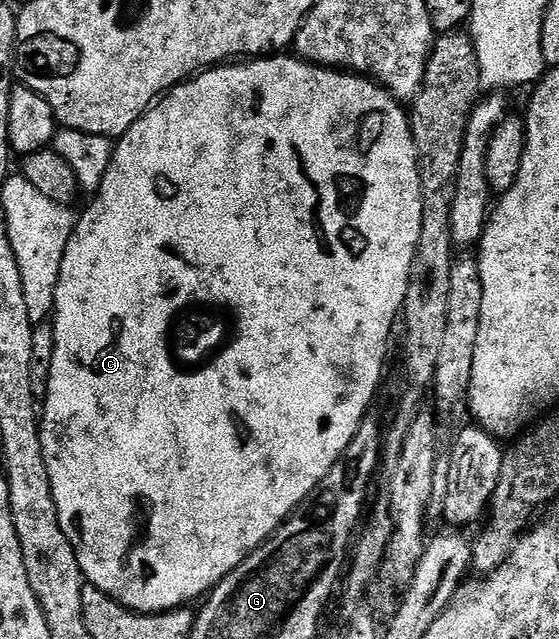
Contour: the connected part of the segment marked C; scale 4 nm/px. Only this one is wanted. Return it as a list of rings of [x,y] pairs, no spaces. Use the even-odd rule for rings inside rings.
[[[271,53],[271,54],[269,54],[269,55],[267,55],[267,56],[265,56],[265,57],[254,57],[254,58],[251,58],[251,59],[250,59],[250,60],[249,60],[249,61],[234,61],[234,62],[231,62],[231,63],[230,63],[230,64],[229,64],[229,65],[219,65],[219,66],[217,66],[217,67],[212,67],[212,68],[209,68],[209,69],[207,69],[207,70],[205,70],[205,71],[203,71],[203,72],[201,72],[201,73],[199,73],[199,74],[197,74],[197,75],[195,75],[195,76],[193,76],[193,77],[191,77],[191,78],[189,78],[189,79],[187,79],[187,80],[186,80],[186,82],[184,82],[184,83],[180,83],[180,84],[178,84],[178,86],[177,86],[177,87],[173,87],[173,88],[172,88],[172,89],[171,89],[171,91],[167,91],[167,92],[166,92],[166,94],[165,94],[165,95],[163,95],[163,96],[162,96],[162,98],[161,98],[161,99],[159,99],[159,100],[158,100],[158,102],[157,102],[157,103],[155,103],[155,104],[154,104],[154,106],[153,106],[153,107],[151,107],[151,108],[150,108],[150,110],[149,110],[149,111],[147,111],[147,112],[146,112],[146,114],[145,114],[145,115],[141,115],[141,116],[140,116],[140,118],[139,118],[139,119],[138,119],[138,120],[137,120],[137,121],[136,121],[136,125],[132,125],[132,129],[128,129],[128,133],[124,133],[124,134],[123,134],[123,135],[122,135],[122,137],[121,137],[121,139],[119,139],[119,140],[117,140],[117,142],[115,142],[115,143],[114,143],[114,152],[113,152],[113,153],[112,153],[112,161],[111,161],[111,162],[110,162],[110,164],[109,164],[109,165],[108,165],[108,173],[104,173],[104,181],[103,181],[103,182],[102,182],[102,184],[101,184],[101,185],[100,185],[100,189],[99,189],[99,190],[98,190],[98,191],[97,191],[97,192],[96,192],[96,194],[95,194],[95,195],[94,195],[94,196],[93,196],[93,198],[91,198],[91,199],[94,199],[94,200],[92,200],[92,201],[91,201],[91,203],[90,203],[90,208],[88,208],[88,209],[87,209],[87,211],[86,211],[86,212],[84,212],[84,213],[83,213],[83,215],[81,215],[81,214],[79,214],[79,215],[78,215],[78,216],[77,216],[77,219],[76,219],[76,222],[75,222],[75,224],[74,224],[74,232],[73,232],[73,233],[72,233],[72,237],[71,237],[71,238],[70,238],[70,240],[69,240],[69,241],[68,241],[68,249],[64,249],[64,261],[63,261],[63,262],[62,262],[62,264],[61,264],[61,265],[60,265],[60,281],[59,281],[59,282],[58,282],[58,284],[57,284],[57,285],[56,285],[56,301],[55,301],[55,302],[54,302],[54,314],[53,314],[53,316],[52,316],[52,322],[53,322],[53,325],[54,325],[54,333],[55,333],[55,355],[54,355],[54,356],[53,356],[53,357],[52,357],[52,365],[51,365],[51,375],[50,375],[50,376],[49,376],[49,377],[48,377],[48,381],[47,381],[47,393],[46,393],[46,395],[45,395],[45,398],[44,398],[44,402],[43,402],[43,403],[42,403],[42,404],[41,404],[41,407],[40,407],[40,426],[39,426],[39,429],[38,429],[38,432],[39,432],[39,433],[40,433],[40,441],[41,441],[41,442],[42,442],[42,456],[43,456],[43,457],[44,457],[44,465],[45,465],[45,466],[46,466],[46,468],[47,468],[47,469],[48,469],[48,481],[49,481],[49,482],[50,482],[50,484],[51,484],[51,485],[52,485],[52,497],[53,497],[53,498],[54,498],[54,500],[55,500],[55,501],[56,501],[56,513],[57,513],[57,514],[58,514],[58,516],[59,516],[59,517],[60,517],[60,529],[64,529],[64,537],[68,537],[68,541],[69,541],[69,542],[70,542],[70,544],[71,544],[71,545],[72,545],[72,549],[73,549],[73,550],[74,550],[74,552],[75,552],[75,553],[76,553],[76,561],[77,561],[77,562],[78,562],[78,564],[79,564],[79,565],[80,565],[80,569],[81,569],[81,570],[82,570],[82,578],[83,578],[83,580],[85,580],[85,582],[86,582],[86,583],[87,583],[87,584],[89,584],[89,586],[92,586],[92,587],[95,587],[95,588],[96,588],[96,589],[100,589],[100,590],[101,590],[101,591],[102,591],[102,592],[103,592],[103,593],[105,593],[105,595],[107,595],[107,596],[108,596],[108,597],[112,597],[112,598],[113,598],[113,599],[114,599],[114,600],[116,600],[116,601],[117,601],[117,603],[122,603],[122,604],[123,604],[123,605],[125,605],[125,606],[126,606],[126,607],[127,607],[127,609],[129,609],[129,610],[130,610],[130,611],[136,611],[136,612],[139,612],[139,613],[141,613],[141,614],[143,614],[143,615],[156,615],[156,614],[158,614],[158,612],[160,612],[160,611],[176,611],[176,610],[179,610],[179,609],[182,609],[182,608],[185,608],[185,607],[186,607],[186,606],[187,606],[187,605],[190,605],[190,602],[192,602],[192,601],[193,601],[193,599],[198,599],[198,598],[199,598],[199,599],[198,599],[198,600],[201,600],[201,599],[202,599],[202,598],[203,598],[203,597],[206,597],[206,596],[209,596],[209,594],[210,594],[210,592],[211,592],[211,591],[213,591],[213,590],[214,590],[214,588],[215,588],[215,587],[217,587],[217,585],[218,585],[218,582],[220,582],[220,581],[221,581],[221,579],[223,579],[223,578],[224,578],[224,577],[228,577],[228,573],[232,573],[232,572],[233,572],[233,571],[234,571],[234,570],[236,570],[236,569],[237,569],[237,567],[238,567],[238,566],[240,566],[240,564],[242,564],[242,562],[243,562],[243,561],[244,561],[244,560],[245,560],[245,559],[246,559],[246,558],[248,558],[248,557],[249,557],[249,555],[251,555],[251,553],[252,553],[252,552],[253,552],[253,551],[254,551],[254,550],[255,550],[255,549],[257,549],[257,548],[258,548],[258,546],[260,546],[260,544],[262,544],[262,543],[265,543],[265,542],[266,542],[266,540],[267,540],[267,539],[269,539],[269,538],[270,538],[270,536],[271,536],[271,535],[273,535],[273,534],[274,534],[274,532],[275,532],[275,531],[277,531],[277,530],[278,530],[278,528],[279,528],[279,527],[281,527],[281,526],[282,526],[282,524],[283,524],[283,523],[285,523],[285,522],[286,522],[286,520],[287,520],[287,519],[289,519],[289,518],[290,518],[290,515],[291,515],[291,514],[292,514],[292,512],[293,512],[293,511],[294,511],[294,510],[296,510],[296,509],[297,509],[297,508],[298,508],[298,506],[299,506],[299,505],[300,505],[300,504],[302,504],[302,503],[303,503],[303,502],[304,502],[304,501],[305,501],[305,500],[306,500],[306,498],[307,498],[307,497],[309,497],[309,496],[310,496],[310,495],[311,495],[311,493],[313,493],[313,492],[314,492],[314,490],[315,490],[315,489],[317,489],[317,488],[318,488],[318,486],[319,486],[319,485],[320,485],[320,481],[324,481],[324,477],[325,477],[325,476],[326,476],[326,475],[327,475],[327,474],[328,474],[328,472],[330,472],[330,470],[331,470],[331,469],[332,469],[332,465],[336,465],[336,461],[337,461],[337,460],[338,460],[338,459],[339,459],[339,458],[340,458],[340,456],[342,456],[342,454],[344,454],[344,452],[346,452],[346,450],[347,450],[347,449],[348,449],[348,445],[349,445],[349,444],[350,444],[350,442],[352,442],[352,440],[353,440],[353,439],[354,439],[354,438],[355,438],[355,437],[356,437],[356,429],[360,429],[360,425],[361,425],[361,424],[362,424],[362,418],[363,418],[363,417],[364,417],[364,416],[366,416],[366,414],[367,414],[367,413],[368,413],[368,412],[369,412],[369,411],[370,411],[370,410],[371,410],[371,407],[370,407],[370,402],[372,402],[372,401],[373,401],[373,399],[374,399],[374,394],[376,394],[376,393],[377,393],[377,391],[378,391],[378,386],[380,386],[380,385],[381,385],[381,383],[382,383],[382,370],[384,370],[384,369],[385,369],[385,367],[386,367],[386,350],[388,350],[388,349],[389,349],[389,347],[390,347],[390,334],[392,334],[392,333],[393,333],[393,331],[394,331],[394,322],[396,322],[396,321],[397,321],[397,319],[398,319],[398,322],[399,322],[399,319],[400,319],[400,316],[401,316],[401,315],[402,315],[402,306],[403,306],[403,305],[405,305],[405,304],[406,304],[406,294],[407,294],[407,293],[408,293],[408,285],[409,285],[409,284],[410,284],[410,274],[411,274],[411,273],[412,273],[412,261],[413,261],[413,260],[414,260],[414,258],[415,258],[415,257],[416,257],[416,245],[417,245],[417,244],[418,244],[418,242],[419,242],[419,241],[420,241],[420,225],[421,225],[421,224],[422,224],[422,190],[421,190],[421,189],[420,189],[420,173],[419,173],[419,172],[418,172],[418,150],[417,150],[417,149],[416,149],[416,141],[415,141],[415,140],[414,140],[414,134],[413,134],[413,133],[412,133],[412,129],[411,129],[411,128],[410,128],[410,117],[409,117],[409,114],[408,114],[408,111],[407,111],[407,108],[406,108],[406,107],[405,107],[405,106],[403,106],[403,104],[402,104],[402,103],[401,103],[401,102],[399,102],[399,100],[397,100],[397,99],[395,99],[395,98],[394,98],[394,96],[393,96],[393,95],[391,95],[391,94],[390,94],[390,92],[389,92],[389,91],[387,91],[387,90],[386,90],[386,88],[385,88],[385,87],[383,87],[383,86],[382,86],[382,84],[381,84],[381,83],[379,83],[379,82],[377,82],[377,81],[375,81],[375,80],[373,80],[373,79],[371,79],[371,78],[369,78],[369,77],[367,77],[367,76],[365,76],[365,75],[360,75],[360,74],[357,74],[357,73],[351,73],[351,72],[349,72],[349,71],[347,71],[347,70],[345,70],[345,69],[335,69],[335,68],[332,68],[332,67],[319,67],[319,66],[318,66],[318,64],[316,64],[316,63],[308,63],[308,62],[306,62],[306,60],[304,60],[304,59],[300,59],[300,58],[298,58],[298,56],[297,56],[297,54],[294,54],[294,53]],[[202,303],[230,303],[230,307],[234,307],[234,315],[233,315],[233,316],[232,316],[232,319],[233,319],[233,322],[238,322],[238,325],[236,325],[236,329],[234,329],[234,327],[233,327],[233,324],[232,324],[232,323],[231,323],[231,320],[230,320],[230,319],[229,319],[229,318],[228,318],[228,316],[226,316],[226,314],[225,314],[225,313],[223,313],[223,312],[222,312],[222,311],[214,311],[214,307],[202,307]]]

